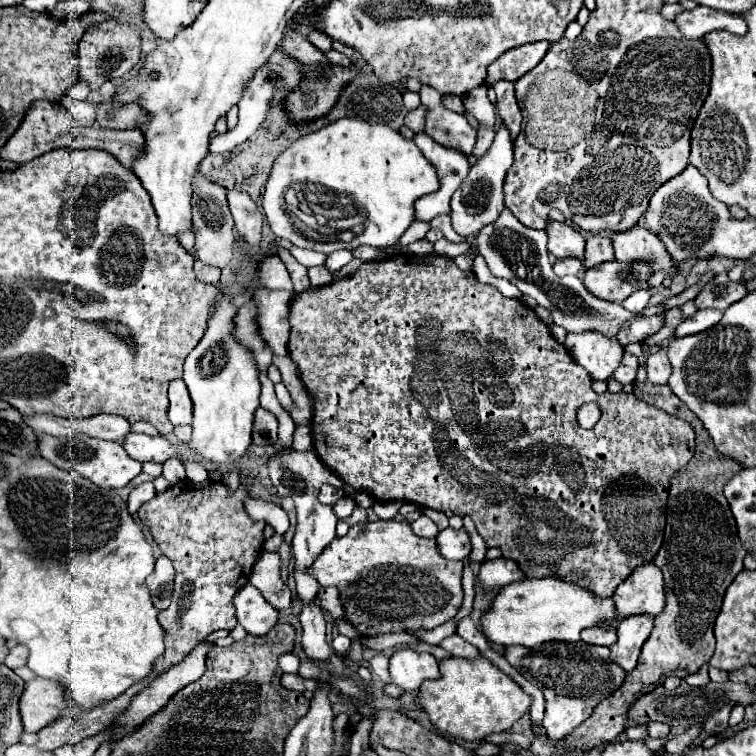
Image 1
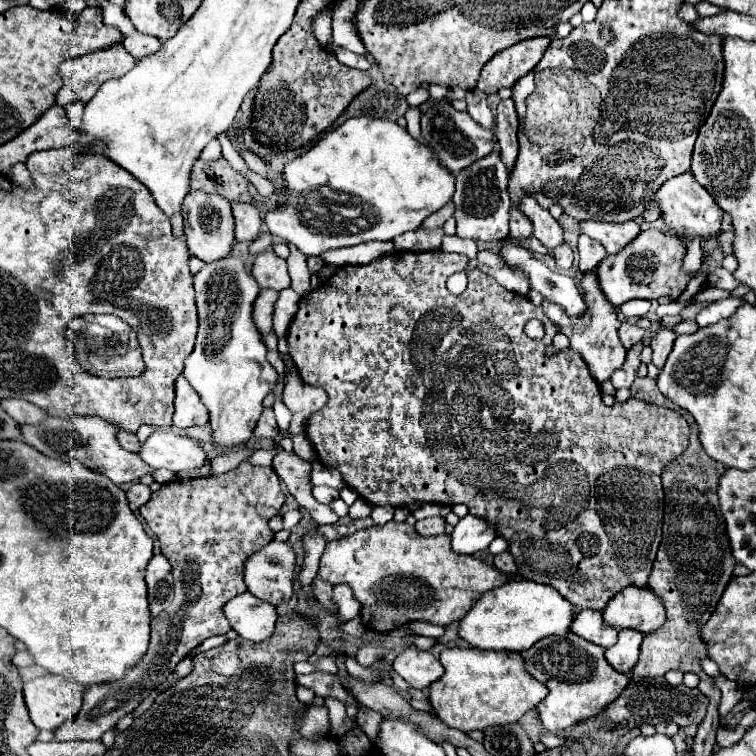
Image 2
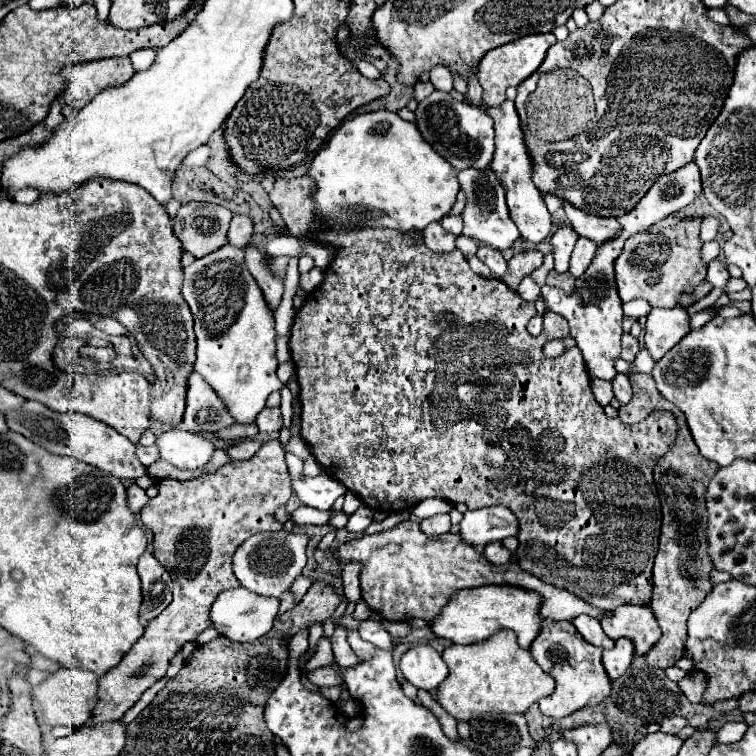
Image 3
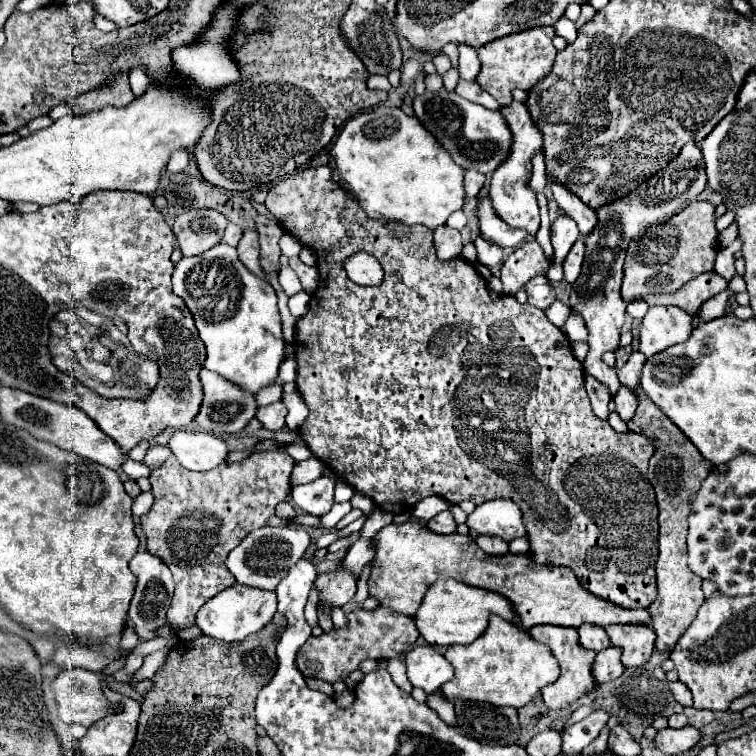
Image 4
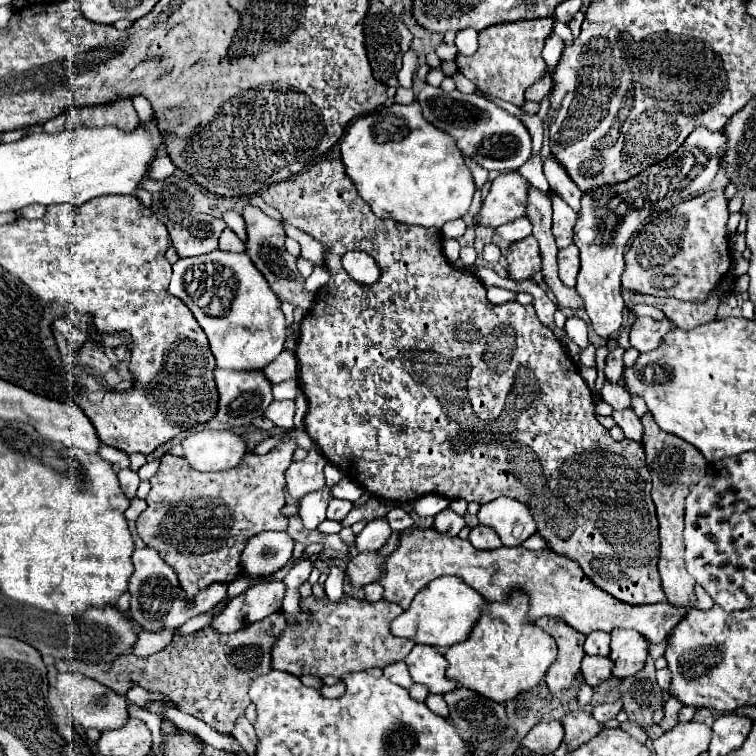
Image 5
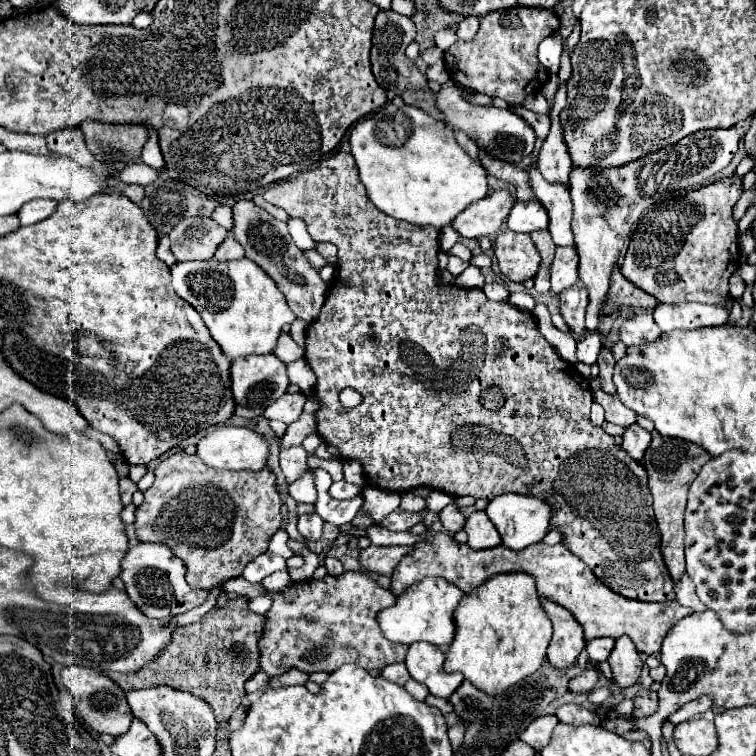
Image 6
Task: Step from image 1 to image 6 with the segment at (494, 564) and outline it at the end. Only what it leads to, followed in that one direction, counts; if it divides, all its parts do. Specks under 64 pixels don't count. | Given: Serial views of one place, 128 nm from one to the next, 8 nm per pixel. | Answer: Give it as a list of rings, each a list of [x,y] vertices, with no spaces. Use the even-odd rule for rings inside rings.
[[[476,510],[466,520],[464,530],[468,532],[468,544],[474,550],[486,550],[486,548],[492,548],[492,546],[500,546],[502,544],[500,534],[496,532],[494,524],[488,520],[488,516],[486,516],[484,510]]]

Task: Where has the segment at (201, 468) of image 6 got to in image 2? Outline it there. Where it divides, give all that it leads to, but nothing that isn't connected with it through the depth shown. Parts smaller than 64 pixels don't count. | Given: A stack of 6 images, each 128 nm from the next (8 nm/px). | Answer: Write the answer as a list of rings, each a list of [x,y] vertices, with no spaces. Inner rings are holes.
[[[292,364],[290,370],[284,374],[284,392],[282,392],[282,402],[286,408],[292,412],[292,422],[290,422],[290,434],[300,434],[306,428],[306,420],[324,408],[328,396],[322,388],[314,388],[302,382],[296,366]],[[242,462],[236,470],[230,470],[220,476],[206,478],[178,478],[164,484],[158,492],[152,492],[152,498],[144,508],[140,508],[140,516],[146,520],[148,528],[160,540],[162,554],[172,564],[174,576],[174,600],[172,604],[152,618],[152,640],[150,650],[140,664],[120,680],[120,684],[100,684],[100,688],[86,688],[80,712],[54,730],[54,740],[100,740],[104,732],[112,730],[120,718],[130,714],[156,686],[160,686],[176,668],[184,656],[202,644],[206,638],[216,634],[226,634],[230,624],[224,616],[224,604],[236,594],[246,590],[244,584],[244,564],[252,552],[264,548],[264,544],[272,542],[274,532],[268,528],[268,520],[280,512],[284,504],[284,494],[280,490],[278,476],[272,466],[252,466]]]

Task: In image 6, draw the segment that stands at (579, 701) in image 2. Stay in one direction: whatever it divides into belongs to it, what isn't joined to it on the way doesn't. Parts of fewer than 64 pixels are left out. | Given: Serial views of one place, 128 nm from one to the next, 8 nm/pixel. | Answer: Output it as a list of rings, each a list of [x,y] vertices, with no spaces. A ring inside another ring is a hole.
[[[542,600],[542,608],[554,626],[554,636],[546,652],[546,660],[558,670],[574,666],[580,652],[584,650],[584,636],[580,624],[576,624],[574,616],[558,604]]]

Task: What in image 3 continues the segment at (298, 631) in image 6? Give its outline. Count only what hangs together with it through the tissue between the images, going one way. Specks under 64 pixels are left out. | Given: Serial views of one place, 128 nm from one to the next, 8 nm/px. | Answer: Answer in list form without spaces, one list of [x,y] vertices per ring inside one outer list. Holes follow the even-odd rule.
[[[382,622],[382,624],[384,624],[384,628],[386,628],[392,636],[396,636],[396,638],[398,638],[398,636],[400,636],[400,638],[406,636],[406,634],[412,630],[406,622]],[[316,668],[312,672],[306,672],[306,678],[318,688],[330,688],[330,686],[340,686],[342,684],[342,678],[330,668]]]

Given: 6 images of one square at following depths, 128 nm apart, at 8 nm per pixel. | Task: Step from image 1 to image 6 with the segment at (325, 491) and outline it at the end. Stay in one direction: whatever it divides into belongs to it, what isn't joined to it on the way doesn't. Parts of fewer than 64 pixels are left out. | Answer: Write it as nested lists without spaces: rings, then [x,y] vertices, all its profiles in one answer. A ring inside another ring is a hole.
[[[316,512],[298,518],[298,530],[306,540],[318,540],[322,536],[322,524],[324,522]]]

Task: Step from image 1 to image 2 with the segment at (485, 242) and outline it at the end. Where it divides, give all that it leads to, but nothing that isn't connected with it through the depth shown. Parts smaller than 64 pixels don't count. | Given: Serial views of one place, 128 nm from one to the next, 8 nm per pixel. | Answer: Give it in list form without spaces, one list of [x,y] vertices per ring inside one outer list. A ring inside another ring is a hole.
[[[508,236],[508,238],[504,238],[504,240],[500,240],[498,244],[500,244],[500,252],[498,252],[498,256],[502,258],[502,262],[504,262],[510,270],[522,272],[522,274],[528,278],[530,290],[540,292],[540,294],[542,294],[548,302],[554,302],[554,304],[562,306],[562,308],[564,308],[564,312],[566,312],[570,318],[580,318],[580,316],[588,310],[588,306],[586,306],[586,302],[584,302],[582,292],[578,290],[576,282],[574,282],[570,276],[550,270],[550,268],[548,268],[542,260],[538,260],[538,258],[536,258],[536,256],[534,256],[528,248],[514,244],[514,242],[510,240],[510,236]]]

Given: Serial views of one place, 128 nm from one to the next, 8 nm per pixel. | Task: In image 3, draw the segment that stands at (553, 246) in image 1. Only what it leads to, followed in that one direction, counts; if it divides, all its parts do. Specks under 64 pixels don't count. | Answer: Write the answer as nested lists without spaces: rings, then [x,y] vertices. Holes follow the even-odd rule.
[[[506,100],[496,108],[488,108],[488,114],[494,120],[494,130],[496,130],[496,152],[494,152],[494,160],[490,166],[494,168],[498,180],[502,182],[502,186],[506,190],[506,204],[512,214],[512,220],[518,226],[518,230],[526,242],[540,244],[544,240],[550,240],[552,228],[554,228],[552,216],[546,208],[538,188],[530,180],[530,164],[532,162],[528,160],[528,152],[524,148],[524,134],[520,128],[520,118],[514,108],[514,102]]]

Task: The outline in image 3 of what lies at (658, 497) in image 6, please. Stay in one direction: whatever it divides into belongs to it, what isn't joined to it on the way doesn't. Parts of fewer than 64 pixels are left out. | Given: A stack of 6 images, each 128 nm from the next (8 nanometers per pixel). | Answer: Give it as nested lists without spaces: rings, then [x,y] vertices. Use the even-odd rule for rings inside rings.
[[[632,374],[632,400],[626,406],[620,406],[618,416],[626,424],[634,424],[644,420],[648,412],[652,410],[668,410],[678,418],[678,440],[674,448],[664,456],[656,468],[654,468],[654,482],[658,488],[658,496],[662,502],[662,534],[660,534],[660,546],[654,560],[654,592],[650,606],[654,610],[654,616],[662,628],[662,638],[650,648],[648,654],[644,654],[644,660],[652,668],[666,670],[668,666],[674,666],[680,658],[686,656],[686,620],[688,616],[706,600],[706,596],[714,590],[714,584],[710,582],[710,572],[714,570],[714,562],[710,560],[706,546],[706,484],[716,474],[718,464],[704,460],[700,456],[692,436],[690,428],[686,424],[686,416],[680,408],[676,408],[672,402],[664,400],[664,396],[656,390],[656,382],[652,374]]]

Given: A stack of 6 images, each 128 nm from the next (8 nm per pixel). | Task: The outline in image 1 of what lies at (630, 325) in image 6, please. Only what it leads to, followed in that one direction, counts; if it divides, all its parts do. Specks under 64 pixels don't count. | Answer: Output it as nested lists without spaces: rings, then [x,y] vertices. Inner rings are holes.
[[[666,348],[652,354],[646,360],[646,370],[648,370],[648,380],[650,380],[650,370],[652,370],[652,384],[668,384],[668,378],[672,376],[672,366],[666,356]]]

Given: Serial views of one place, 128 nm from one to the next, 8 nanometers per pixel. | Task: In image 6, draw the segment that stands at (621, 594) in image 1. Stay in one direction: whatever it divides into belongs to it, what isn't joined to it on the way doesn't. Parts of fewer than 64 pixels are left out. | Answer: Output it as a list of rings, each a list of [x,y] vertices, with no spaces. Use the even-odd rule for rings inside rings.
[[[620,636],[616,640],[612,654],[608,656],[608,664],[612,668],[612,680],[624,688],[638,680],[644,662],[642,662],[640,652],[636,650],[634,642],[628,636]]]

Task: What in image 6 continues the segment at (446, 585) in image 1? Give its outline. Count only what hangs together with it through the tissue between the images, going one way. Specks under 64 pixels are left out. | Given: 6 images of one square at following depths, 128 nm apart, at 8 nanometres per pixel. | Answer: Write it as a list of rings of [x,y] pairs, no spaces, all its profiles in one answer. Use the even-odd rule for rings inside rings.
[[[426,530],[424,540],[416,542],[412,546],[412,552],[404,556],[404,560],[398,562],[392,574],[390,582],[390,592],[394,596],[402,596],[412,584],[420,582],[426,576],[448,576],[450,582],[460,586],[466,594],[474,592],[478,586],[482,586],[488,578],[504,572],[526,572],[534,576],[538,596],[552,600],[566,610],[572,612],[572,616],[578,620],[578,624],[584,630],[584,638],[600,638],[600,636],[610,636],[618,638],[622,634],[630,636],[636,642],[636,648],[644,654],[656,654],[662,646],[662,640],[666,632],[684,616],[692,614],[690,608],[680,606],[676,600],[672,602],[636,602],[630,598],[624,598],[616,592],[612,592],[608,586],[604,586],[592,570],[576,558],[568,548],[562,544],[556,546],[546,546],[542,542],[532,544],[524,550],[510,550],[504,546],[496,546],[490,550],[472,550],[468,544],[460,544],[454,540],[450,534]]]

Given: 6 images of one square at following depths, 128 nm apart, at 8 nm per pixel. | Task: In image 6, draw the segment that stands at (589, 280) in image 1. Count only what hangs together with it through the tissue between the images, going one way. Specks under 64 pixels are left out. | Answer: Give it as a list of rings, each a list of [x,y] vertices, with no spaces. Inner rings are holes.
[[[724,178],[700,190],[664,196],[664,200],[660,200],[660,224],[638,224],[632,232],[628,254],[620,266],[624,278],[666,304],[720,304],[730,294],[728,278],[738,270],[738,224],[732,220],[732,206],[742,194],[740,186],[740,178]]]

